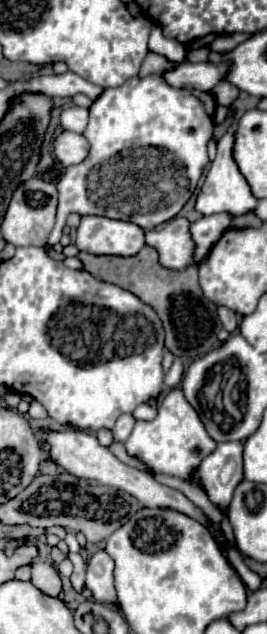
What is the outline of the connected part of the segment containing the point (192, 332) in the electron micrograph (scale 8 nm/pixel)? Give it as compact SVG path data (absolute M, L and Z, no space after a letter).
M143 246L139 254L123 258L123 256L95 256L87 252L79 252L77 258L83 262L83 268L91 272L95 278L103 278L113 282L137 298L141 298L147 306L151 306L163 322L165 328L165 348L183 358L185 364L201 358L205 352L217 344L217 310L215 304L203 294L197 278L197 266L187 266L185 270L163 268L157 258L157 250L151 246Z

